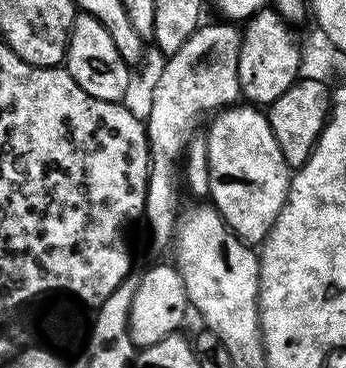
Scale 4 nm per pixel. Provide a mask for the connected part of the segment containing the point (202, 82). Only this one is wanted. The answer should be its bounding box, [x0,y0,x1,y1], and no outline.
[144,20,242,245]

